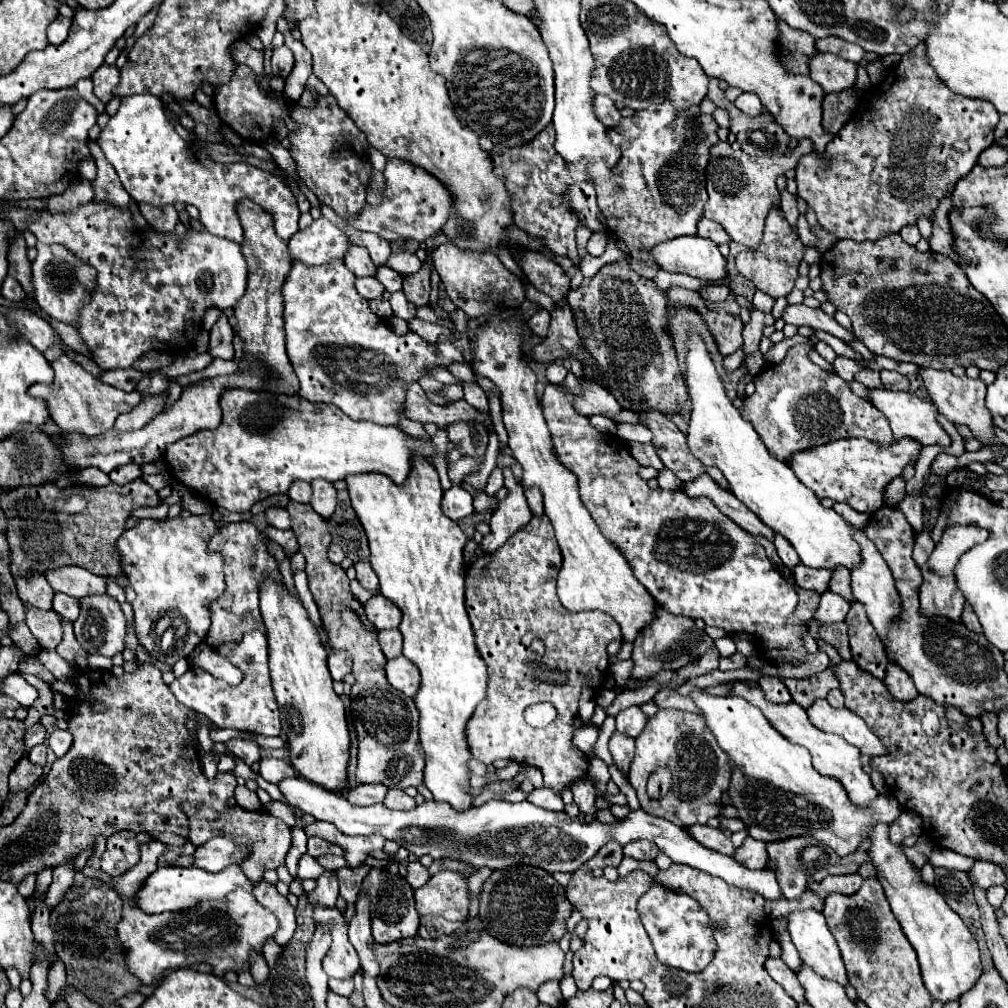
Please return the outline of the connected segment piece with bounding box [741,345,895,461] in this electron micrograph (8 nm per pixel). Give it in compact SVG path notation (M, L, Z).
M805 345L791 347L781 363L765 367L753 383L757 389L751 397L745 397L741 415L753 423L761 441L779 461L787 461L793 451L811 449L845 437L865 437L885 447L895 443L885 415L869 401L857 397L839 375L827 373L811 363Z

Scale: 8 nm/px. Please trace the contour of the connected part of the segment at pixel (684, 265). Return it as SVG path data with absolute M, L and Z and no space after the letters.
M697 235L665 241L659 247L651 247L647 253L659 269L669 273L685 273L705 281L727 277L725 257L719 253L717 245Z

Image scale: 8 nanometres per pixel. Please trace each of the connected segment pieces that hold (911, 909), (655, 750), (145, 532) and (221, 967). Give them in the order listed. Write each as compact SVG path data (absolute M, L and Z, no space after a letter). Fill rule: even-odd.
M875 823L871 827L869 841L871 847L867 853L877 871L877 879L885 889L893 915L897 917L897 921L903 927L903 933L917 951L925 987L937 1001L947 1003L959 999L977 983L977 979L983 973L977 941L973 939L961 917L955 911L951 911L945 899L937 893L937 889L923 881L921 871L905 855L903 845L893 843L889 839L889 823Z
M659 709L653 715L643 733L637 737L635 759L629 767L629 783L635 787L641 807L651 815L669 819L679 827L691 827L695 823L705 823L711 817L721 813L721 795L729 787L729 759L717 745L711 731L705 727L705 721L697 713L687 713L679 709ZM667 765L673 775L673 787L669 795L663 799L649 799L647 797L647 777L653 769Z
M207 505L205 515L191 515L187 519L175 517L165 521L141 519L133 529L125 531L119 541L121 563L127 573L131 587L137 597L133 601L135 611L135 631L139 643L155 659L173 665L181 657L187 657L207 635L211 625L211 595L209 589L217 589L217 599L225 593L225 573L223 573L223 555L207 549L209 539L219 531L217 521L211 517L215 511L213 505ZM176 609L187 625L187 633L181 645L171 645L169 651L163 651L155 639L155 623L159 612Z
M233 891L227 897L227 903L199 903L193 909L177 911L177 913L159 913L159 915L149 915L143 913L137 907L131 907L129 899L125 899L123 905L123 921L117 925L117 935L121 939L121 945L125 947L127 953L127 965L129 971L139 977L145 985L151 985L155 979L161 977L163 971L167 969L177 969L183 965L193 965L193 963L209 963L213 965L215 975L223 975L225 971L241 971L241 969L249 969L249 951L257 949L261 951L261 945L265 939L273 937L273 933L277 931L277 919L275 915L261 907L253 895L249 895L247 891Z

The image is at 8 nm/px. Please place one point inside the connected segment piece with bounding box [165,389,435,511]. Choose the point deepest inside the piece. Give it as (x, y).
(266, 441)

